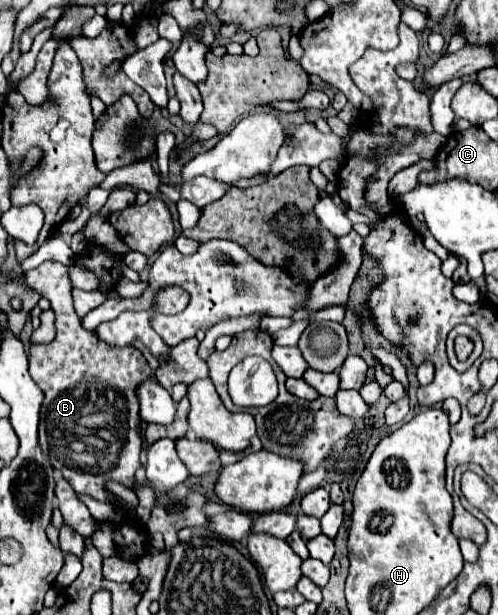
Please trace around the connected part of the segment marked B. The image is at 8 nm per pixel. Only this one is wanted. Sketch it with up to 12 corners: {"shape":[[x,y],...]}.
{"shape":[[69,267],[25,283],[57,337],[31,343],[39,445],[75,493],[113,503],[143,445],[155,373],[73,309]]}

